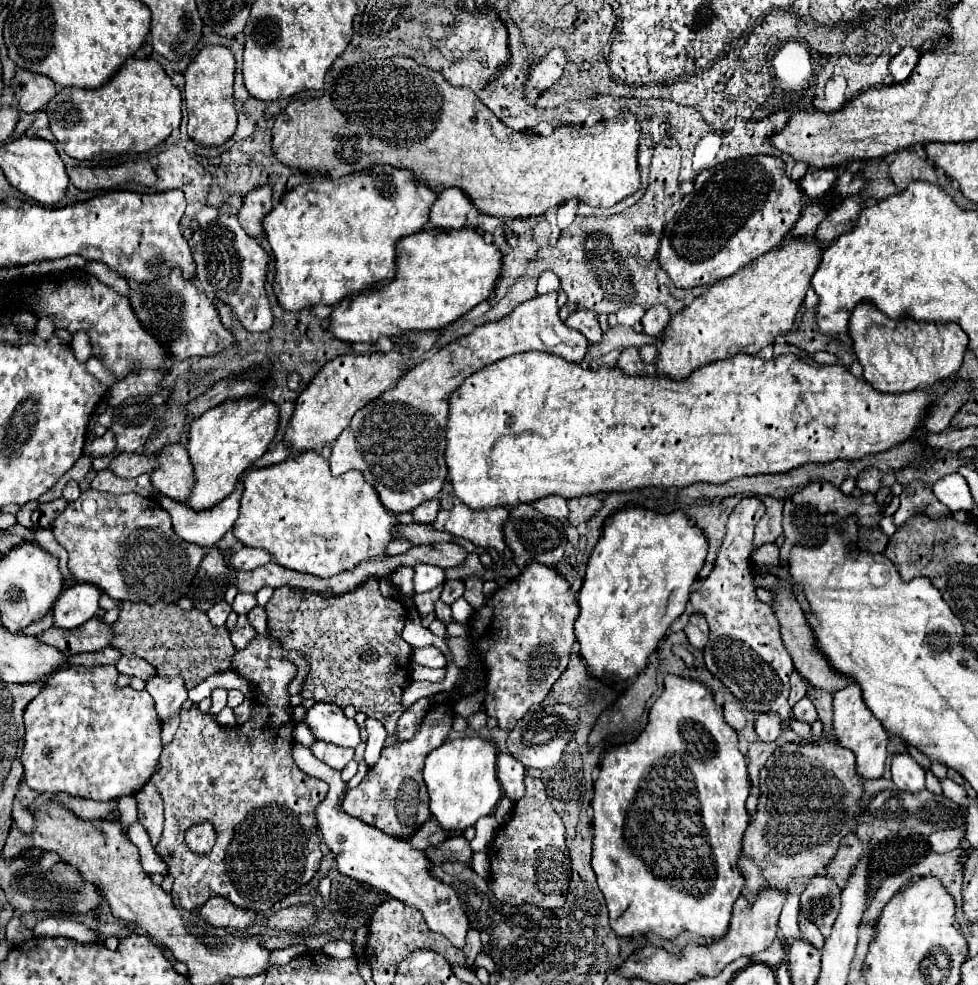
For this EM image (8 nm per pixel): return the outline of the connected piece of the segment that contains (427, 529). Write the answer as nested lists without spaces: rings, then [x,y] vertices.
[[[406,524],[404,528],[404,536],[400,538],[408,538],[414,544],[436,544],[436,542],[454,542],[454,536],[450,532],[442,532],[436,530],[430,524]]]

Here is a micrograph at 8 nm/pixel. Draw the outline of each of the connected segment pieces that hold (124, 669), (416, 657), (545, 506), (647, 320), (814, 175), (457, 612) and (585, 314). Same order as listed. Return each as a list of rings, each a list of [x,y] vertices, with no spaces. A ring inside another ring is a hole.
[[[122,656],[120,662],[116,662],[116,668],[122,674],[130,674],[142,680],[150,680],[152,676],[156,676],[156,668],[138,656]]]
[[[424,646],[424,648],[412,648],[410,662],[420,664],[420,666],[428,666],[428,668],[444,668],[446,656],[434,646]]]
[[[546,496],[544,500],[536,500],[536,504],[532,504],[540,514],[548,516],[548,518],[558,518],[558,520],[566,520],[568,518],[568,506],[566,500],[560,496]]]
[[[652,306],[642,318],[644,332],[650,336],[660,336],[668,326],[668,322],[670,322],[670,314],[668,314],[668,308],[664,306]]]
[[[808,170],[798,184],[808,198],[818,198],[834,186],[838,174],[838,170]]]
[[[458,598],[454,604],[452,604],[452,612],[454,612],[454,620],[458,624],[468,624],[468,620],[472,618],[474,614],[474,608],[464,600],[464,598]]]
[[[576,310],[576,312],[572,312],[566,318],[566,324],[570,328],[578,328],[588,338],[588,342],[592,342],[592,344],[602,340],[602,330],[600,330],[600,324],[598,324],[598,314],[592,312],[592,310]]]

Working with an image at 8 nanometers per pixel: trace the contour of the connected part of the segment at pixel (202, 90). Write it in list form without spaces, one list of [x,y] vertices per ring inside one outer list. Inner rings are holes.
[[[204,46],[184,70],[184,104],[188,112],[188,136],[202,146],[220,146],[236,132],[234,112],[234,72],[236,60],[226,46]]]

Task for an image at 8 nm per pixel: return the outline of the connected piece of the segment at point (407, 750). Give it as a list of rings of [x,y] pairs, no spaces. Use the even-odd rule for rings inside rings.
[[[432,704],[422,718],[416,734],[408,742],[396,742],[390,746],[384,746],[380,760],[376,766],[372,766],[366,774],[366,782],[362,780],[356,788],[350,788],[344,796],[342,808],[350,816],[360,818],[362,822],[380,828],[382,832],[396,836],[396,838],[408,838],[420,824],[424,824],[430,818],[428,810],[428,794],[426,784],[422,780],[422,766],[428,752],[442,746],[448,738],[454,722],[454,710],[450,704]]]

